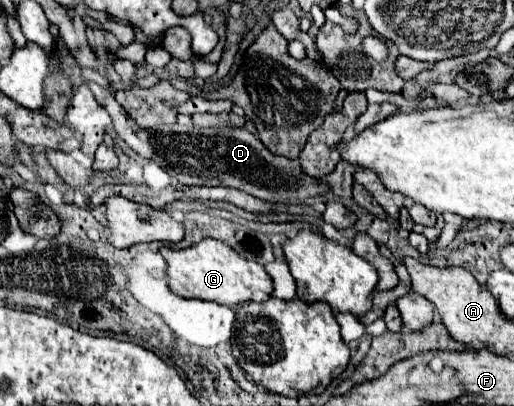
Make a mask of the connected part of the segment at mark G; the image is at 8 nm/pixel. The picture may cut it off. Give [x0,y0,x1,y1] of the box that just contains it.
[160,239,274,307]

